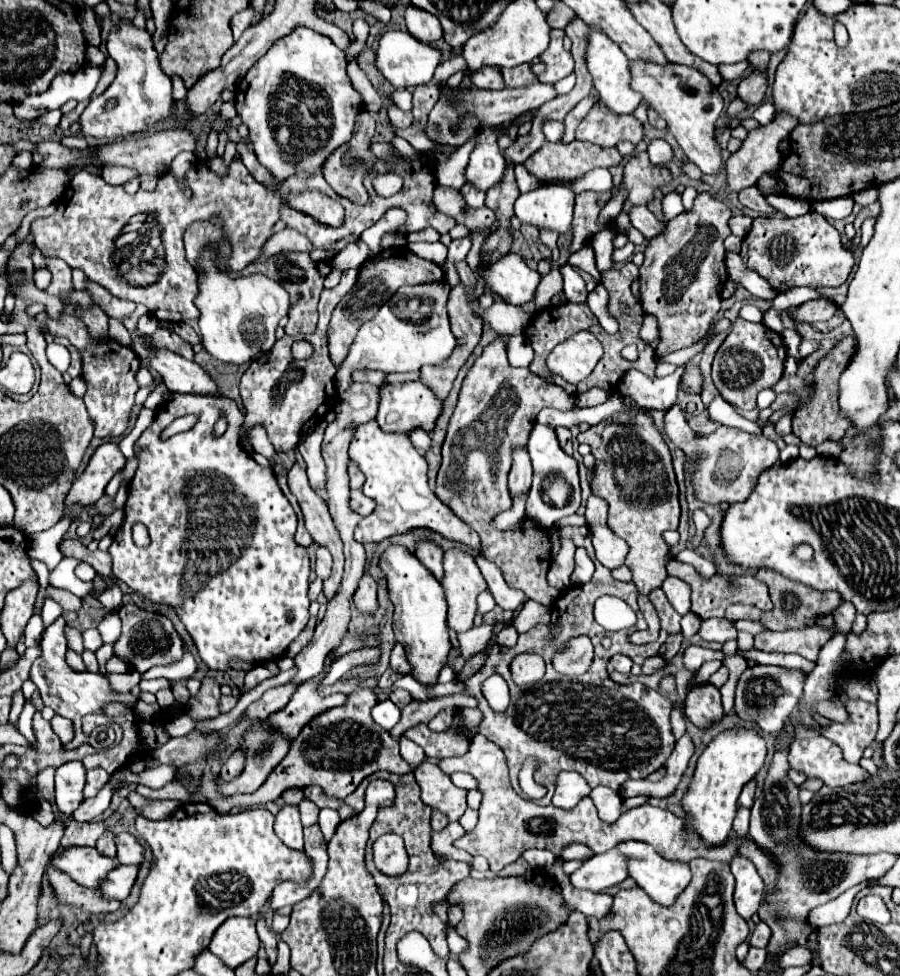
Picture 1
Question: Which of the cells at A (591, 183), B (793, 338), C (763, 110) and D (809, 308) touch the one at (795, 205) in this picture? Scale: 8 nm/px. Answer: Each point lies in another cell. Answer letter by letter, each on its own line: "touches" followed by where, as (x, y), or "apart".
A: apart
B: apart
C: apart
D: apart

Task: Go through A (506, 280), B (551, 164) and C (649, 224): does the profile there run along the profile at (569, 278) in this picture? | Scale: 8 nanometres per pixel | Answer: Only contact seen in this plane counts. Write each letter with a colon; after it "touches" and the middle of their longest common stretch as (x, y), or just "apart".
A: apart
B: apart
C: apart

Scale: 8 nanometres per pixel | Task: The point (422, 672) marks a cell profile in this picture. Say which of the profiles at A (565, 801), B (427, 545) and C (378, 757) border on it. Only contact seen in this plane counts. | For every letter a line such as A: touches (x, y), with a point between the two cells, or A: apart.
A: apart
B: touches (426, 567)
C: apart

